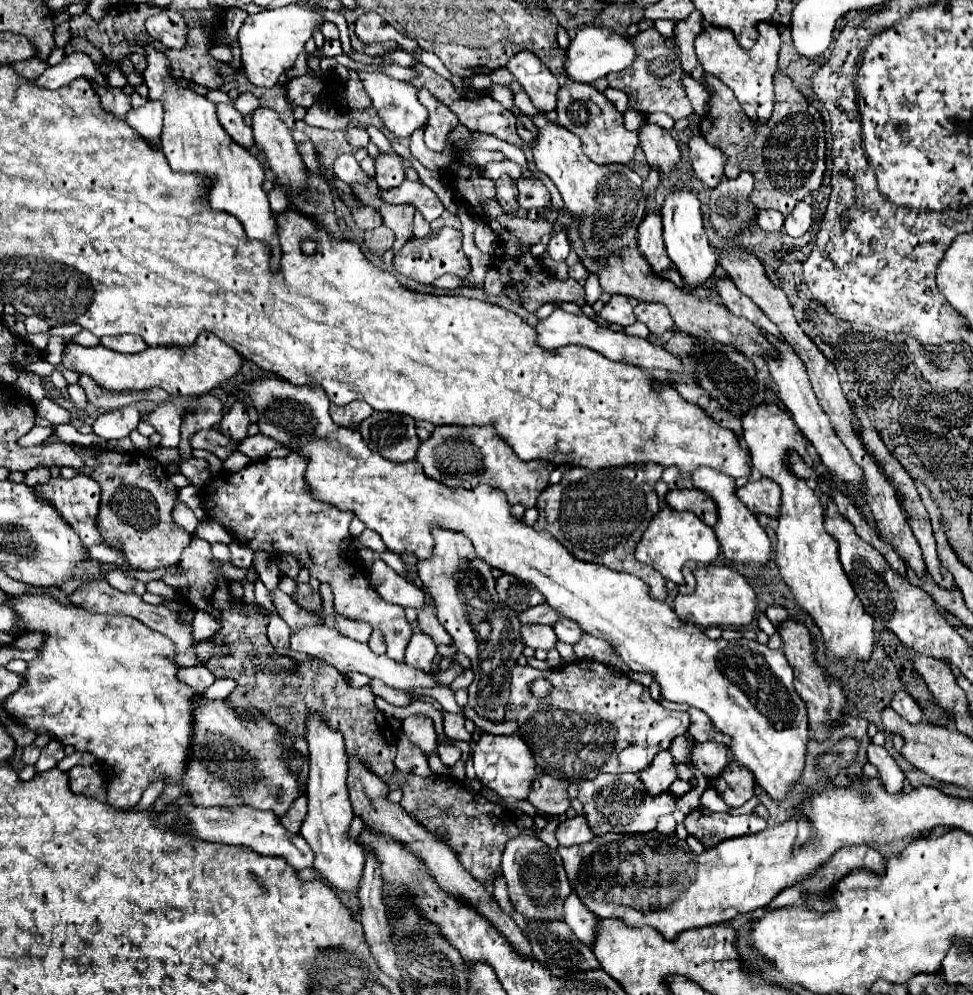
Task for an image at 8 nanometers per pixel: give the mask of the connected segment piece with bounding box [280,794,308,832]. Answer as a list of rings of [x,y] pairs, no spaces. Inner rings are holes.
[[[302,794],[302,796],[290,806],[290,810],[286,812],[286,816],[280,818],[282,826],[286,826],[290,832],[298,832],[302,820],[304,820],[304,816],[306,816],[306,806],[308,806],[308,798]]]

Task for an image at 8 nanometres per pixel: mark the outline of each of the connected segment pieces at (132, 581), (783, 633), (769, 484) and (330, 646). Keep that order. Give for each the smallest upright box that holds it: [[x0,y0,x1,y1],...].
[[112,570,146,596],[778,620,844,740],[736,478,780,518],[290,626,436,692]]

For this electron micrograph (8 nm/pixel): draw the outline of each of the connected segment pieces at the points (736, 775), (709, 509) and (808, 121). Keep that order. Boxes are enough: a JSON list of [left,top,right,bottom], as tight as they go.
[[710,758,754,808],[664,488,718,526],[700,74,826,216]]

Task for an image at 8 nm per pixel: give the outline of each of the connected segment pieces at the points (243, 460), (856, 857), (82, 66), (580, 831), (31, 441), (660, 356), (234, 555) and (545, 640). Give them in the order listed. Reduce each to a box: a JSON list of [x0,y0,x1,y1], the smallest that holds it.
[[224,452,252,472],[770,844,884,906],[36,52,106,90],[556,816,594,846],[22,426,52,448],[534,310,684,372],[230,540,254,568],[520,624,556,650]]

